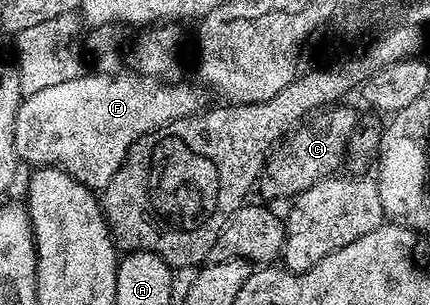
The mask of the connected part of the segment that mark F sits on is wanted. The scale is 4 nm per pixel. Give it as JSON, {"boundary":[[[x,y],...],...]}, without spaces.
{"boundary":[[[120,71],[115,75],[91,72],[69,79],[66,83],[58,83],[57,86],[45,87],[37,93],[29,93],[23,98],[17,111],[16,156],[23,164],[25,161],[28,167],[59,166],[88,189],[102,191],[124,166],[132,144],[139,137],[161,129],[179,117],[192,116],[201,105],[199,95],[188,85],[141,77],[135,71]]]}

